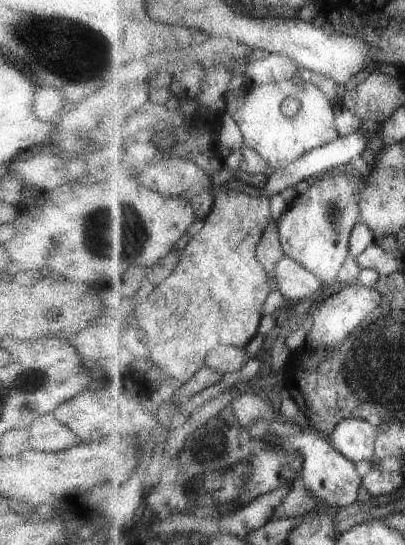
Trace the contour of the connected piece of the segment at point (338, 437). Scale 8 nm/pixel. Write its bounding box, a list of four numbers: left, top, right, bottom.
[330,419,379,463]

